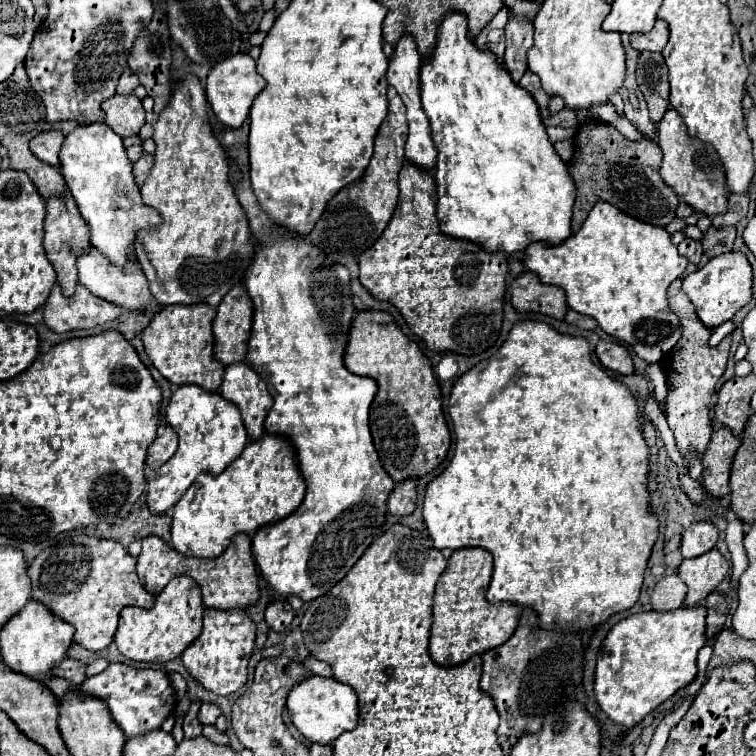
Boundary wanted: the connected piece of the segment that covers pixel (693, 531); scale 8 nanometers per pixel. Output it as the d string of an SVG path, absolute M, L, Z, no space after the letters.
M693 522L685 532L681 540L681 554L683 558L697 558L711 548L715 548L719 538L717 528L711 522Z

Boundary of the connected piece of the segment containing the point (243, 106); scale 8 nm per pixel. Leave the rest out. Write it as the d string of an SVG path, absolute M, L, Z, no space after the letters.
M235 54L213 66L213 70L207 76L205 94L207 94L207 100L209 100L217 120L229 128L239 128L243 124L243 120L247 118L257 92L261 92L263 86L265 86L265 80L257 74L255 60L249 54Z

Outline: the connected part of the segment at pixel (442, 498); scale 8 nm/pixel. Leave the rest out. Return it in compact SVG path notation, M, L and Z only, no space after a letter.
M521 320L517 322L505 344L497 350L495 356L475 364L465 374L455 378L451 398L449 398L449 416L453 422L455 432L455 450L451 456L449 466L435 476L425 488L423 500L423 520L433 538L433 546L437 550L449 548L465 548L465 546L479 546L493 554L495 570L493 580L487 588L489 602L513 602L531 606L539 618L541 626L549 622L565 622L573 624L575 628L595 628L605 618L615 612L631 608L641 592L643 586L643 572L651 554L651 548L657 540L657 518L647 514L647 444L643 434L639 432L639 408L631 392L619 382L609 378L599 366L593 364L589 354L589 344L581 336L567 336L551 328L541 320Z

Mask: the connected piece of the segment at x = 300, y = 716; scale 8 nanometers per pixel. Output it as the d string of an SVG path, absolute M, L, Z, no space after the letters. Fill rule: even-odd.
M309 676L297 684L287 696L287 710L295 728L309 742L317 744L333 744L333 740L337 740L345 730L353 730L359 718L355 690L335 678L323 676Z

